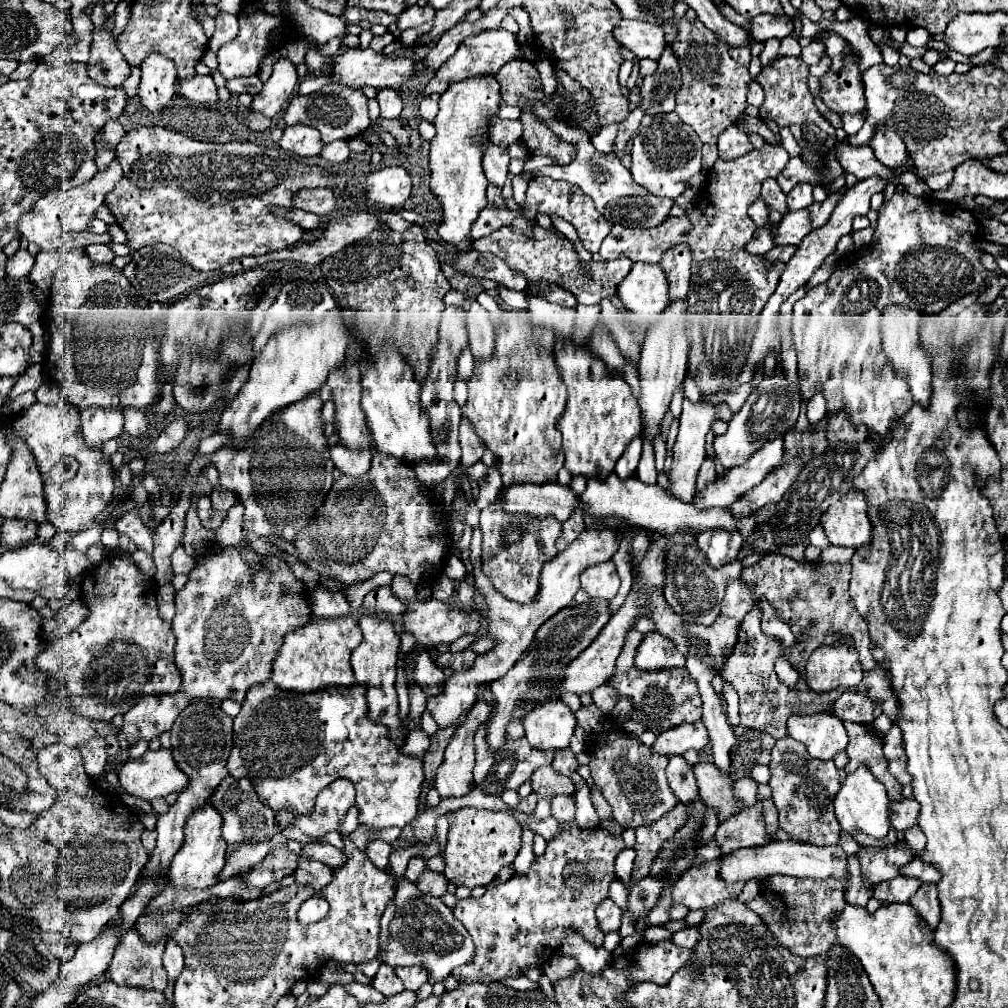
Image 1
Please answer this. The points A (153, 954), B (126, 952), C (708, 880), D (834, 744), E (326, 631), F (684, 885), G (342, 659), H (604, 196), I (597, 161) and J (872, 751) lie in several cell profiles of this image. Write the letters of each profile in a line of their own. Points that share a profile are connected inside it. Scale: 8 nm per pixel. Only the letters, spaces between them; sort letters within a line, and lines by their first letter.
A B
C F
D
E G
H I
J

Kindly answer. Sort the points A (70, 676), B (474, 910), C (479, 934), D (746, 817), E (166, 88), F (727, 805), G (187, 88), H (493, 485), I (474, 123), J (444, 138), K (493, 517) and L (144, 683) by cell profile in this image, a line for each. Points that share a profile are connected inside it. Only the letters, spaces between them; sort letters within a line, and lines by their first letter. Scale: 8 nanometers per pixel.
A L
B C
D
E
F
G
H
I J
K

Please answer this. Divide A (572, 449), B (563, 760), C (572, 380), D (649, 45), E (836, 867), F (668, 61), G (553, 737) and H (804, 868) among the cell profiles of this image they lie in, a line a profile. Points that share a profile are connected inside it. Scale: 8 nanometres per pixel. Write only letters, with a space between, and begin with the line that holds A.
A C
B
D
E H
F
G

